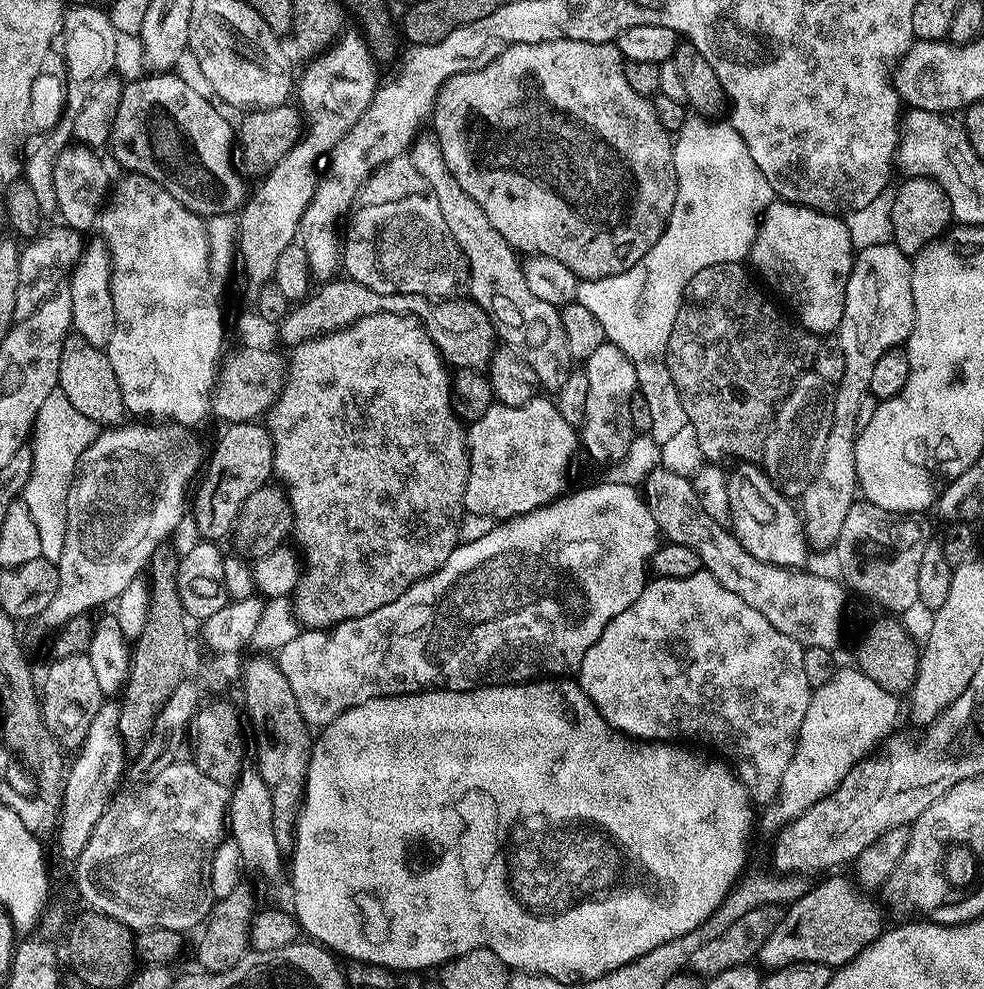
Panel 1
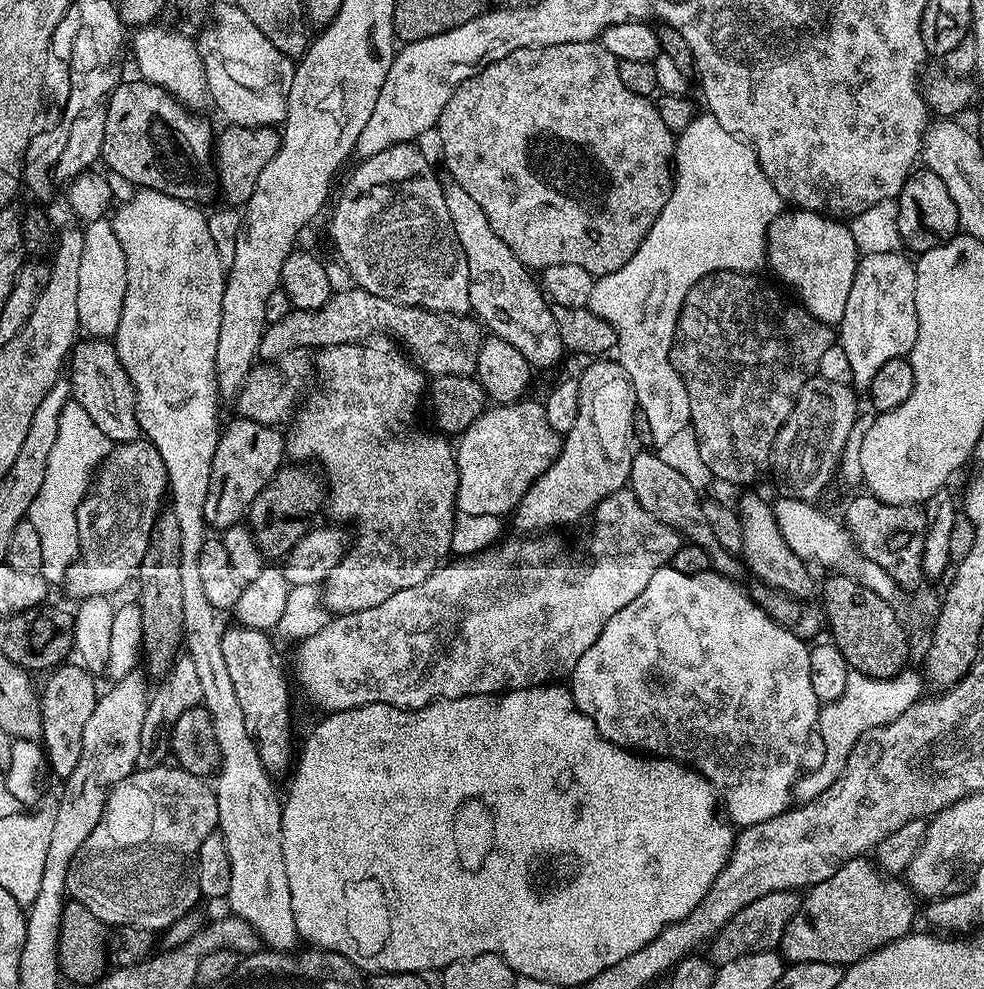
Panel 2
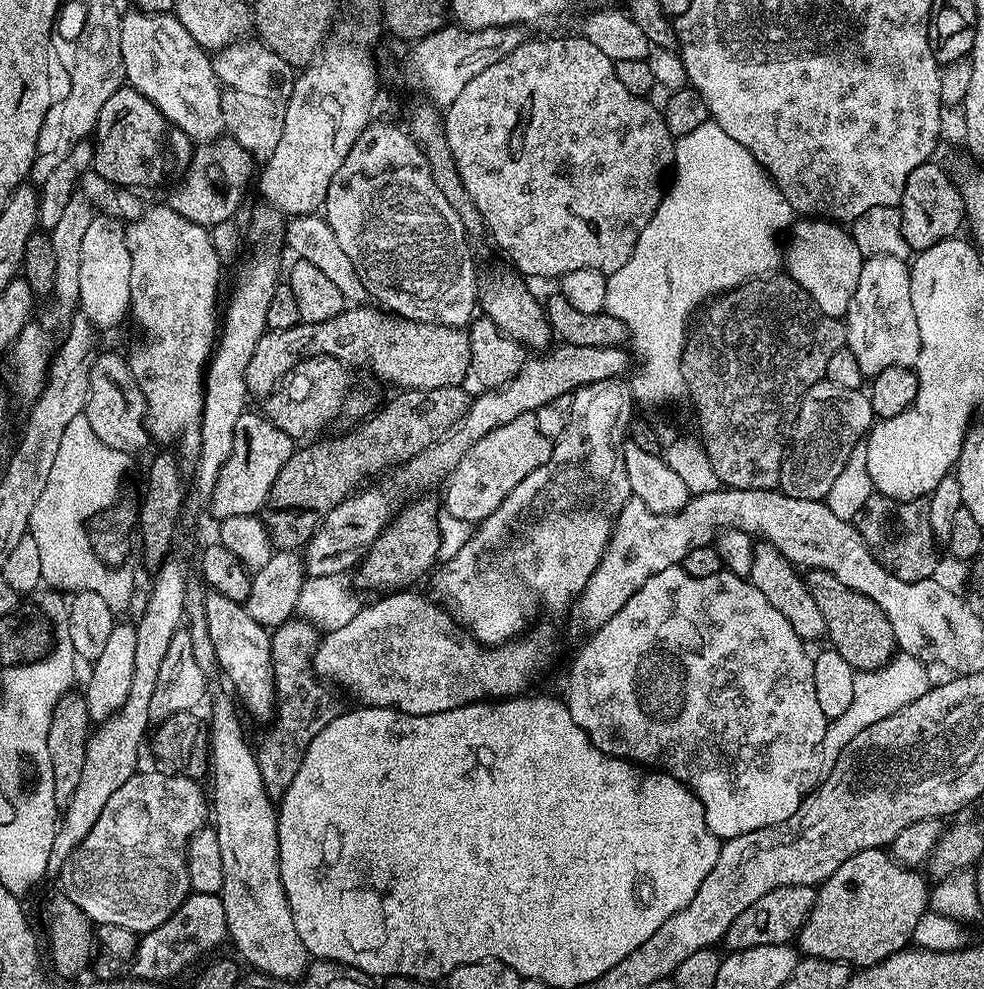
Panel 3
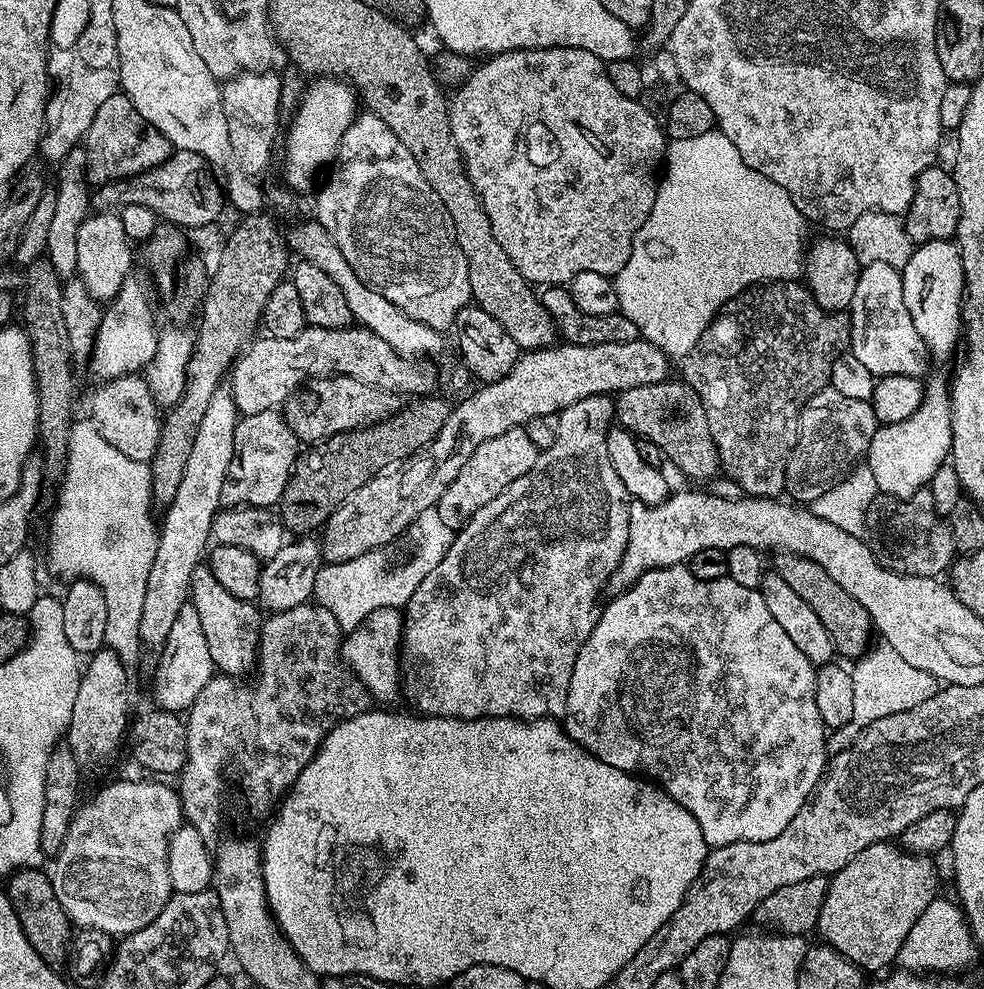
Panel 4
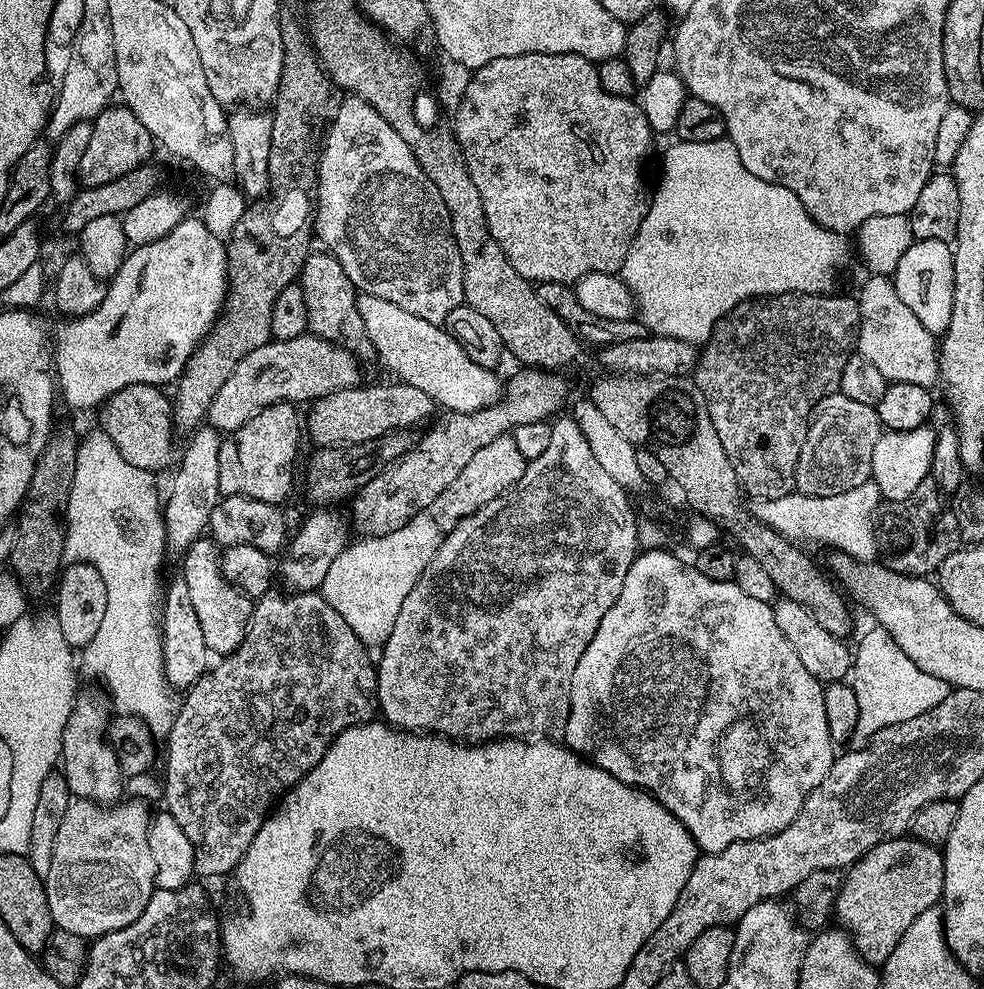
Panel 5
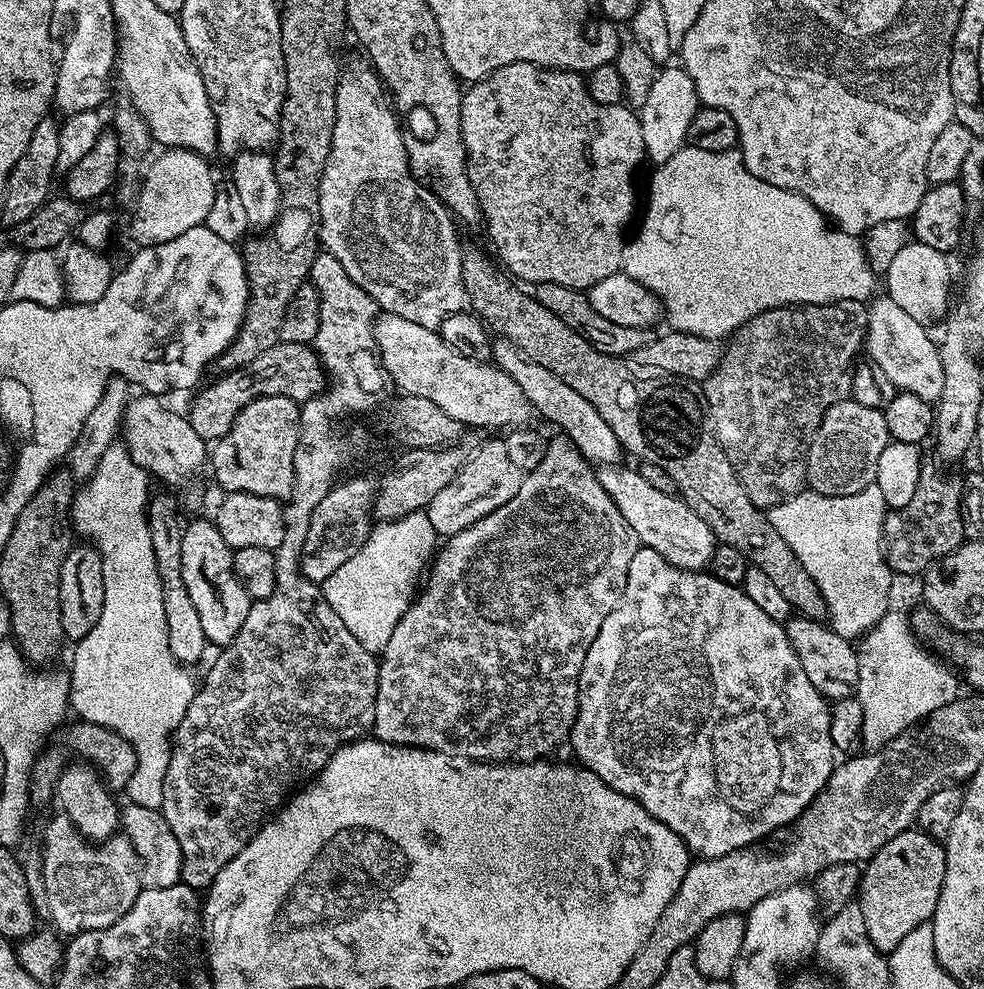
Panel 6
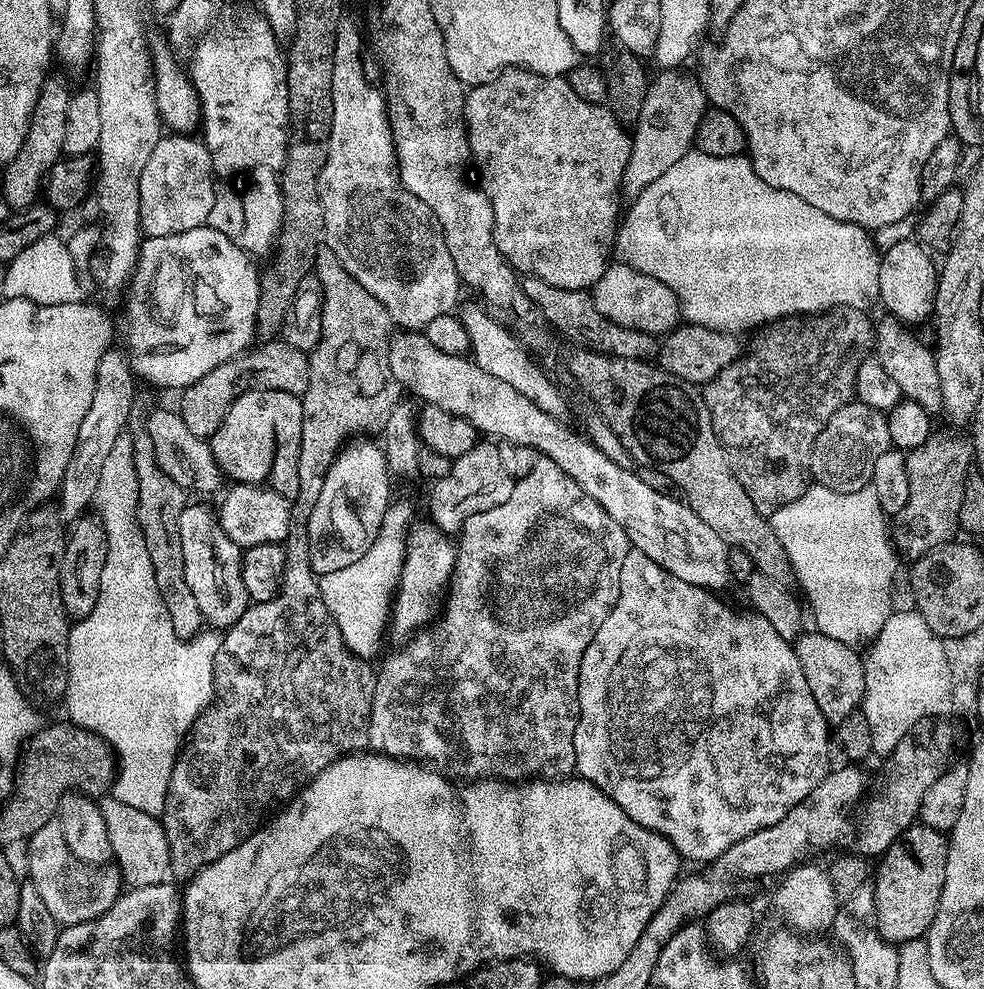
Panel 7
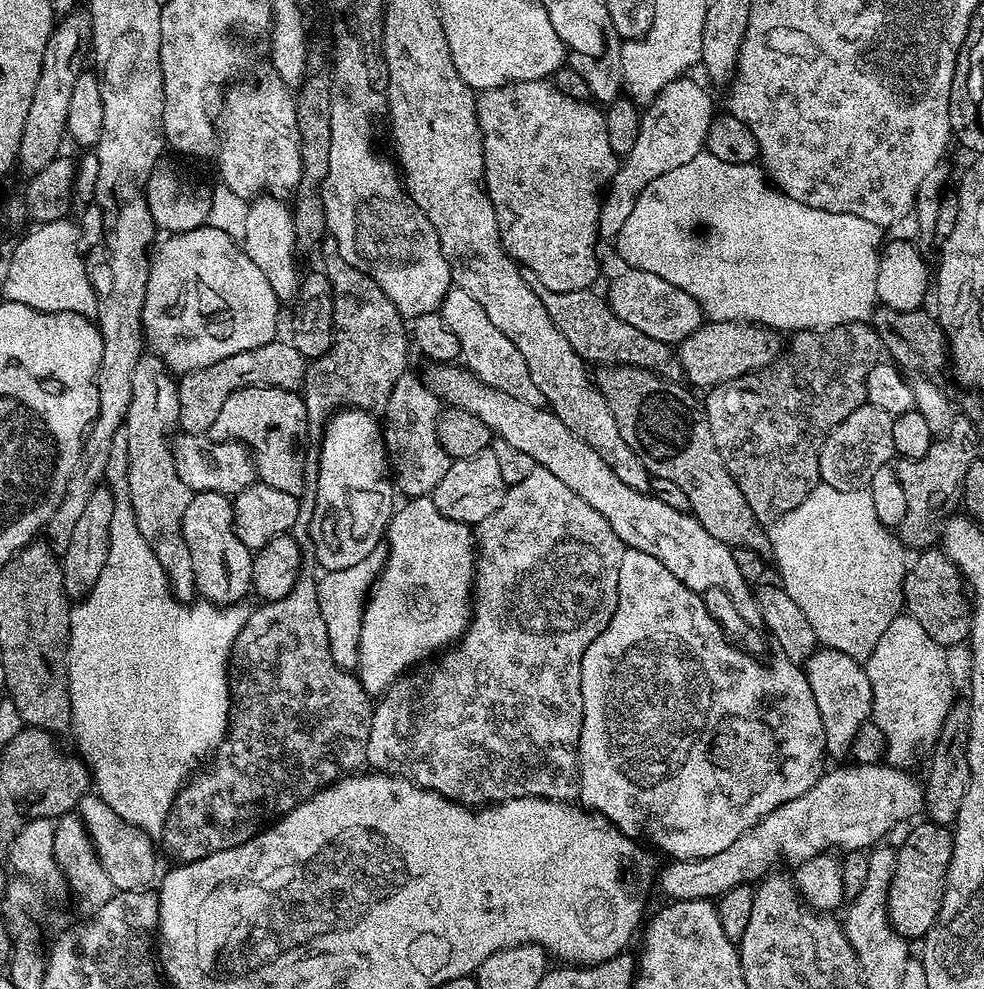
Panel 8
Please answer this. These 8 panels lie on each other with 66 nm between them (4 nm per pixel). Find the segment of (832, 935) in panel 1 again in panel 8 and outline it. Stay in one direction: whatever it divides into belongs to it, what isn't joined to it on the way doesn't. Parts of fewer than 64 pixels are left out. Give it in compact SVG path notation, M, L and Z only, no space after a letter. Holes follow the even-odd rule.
M918 823L911 825L913 828L909 830L904 845L899 845L896 848L896 869L888 895L888 917L890 922L894 926L894 930L909 942L919 941L934 926L934 922L938 918L938 910L942 906L944 888L948 884L948 867L952 861L953 829L943 824Z

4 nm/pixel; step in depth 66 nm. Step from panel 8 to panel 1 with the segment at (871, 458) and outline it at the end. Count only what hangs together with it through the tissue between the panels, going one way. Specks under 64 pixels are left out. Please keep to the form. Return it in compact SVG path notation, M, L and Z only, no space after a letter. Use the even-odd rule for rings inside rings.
M809 370L796 380L790 394L776 412L774 429L768 435L760 462L769 480L788 499L801 499L821 469L826 442L833 426L835 397L835 385L826 382L826 378L822 378L815 370Z

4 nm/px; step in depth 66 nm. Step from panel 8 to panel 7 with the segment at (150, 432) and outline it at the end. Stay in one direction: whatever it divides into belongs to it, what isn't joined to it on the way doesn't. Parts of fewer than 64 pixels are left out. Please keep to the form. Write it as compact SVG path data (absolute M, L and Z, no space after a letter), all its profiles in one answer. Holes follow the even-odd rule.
M140 430L140 433L132 436L132 453L134 470L138 474L136 520L140 523L146 554L150 554L150 566L154 566L154 582L166 606L166 614L170 614L170 622L174 622L174 634L191 638L205 627L206 621L186 582L186 565L182 562L182 534L178 534L178 518L182 518L182 510L189 503L190 496L185 488L178 486L178 482L174 482L174 478L170 478L170 474L158 466L154 442L150 442L147 431Z

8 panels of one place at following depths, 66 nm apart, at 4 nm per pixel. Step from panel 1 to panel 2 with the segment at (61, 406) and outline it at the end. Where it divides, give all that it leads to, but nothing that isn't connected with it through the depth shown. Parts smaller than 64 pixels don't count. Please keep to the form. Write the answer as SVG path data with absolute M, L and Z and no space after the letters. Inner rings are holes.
M69 402L58 418L58 436L54 446L50 446L50 456L46 462L46 476L42 478L42 488L28 508L27 520L38 530L42 542L42 558L38 571L49 585L67 577L69 568L76 563L80 554L76 534L76 507L90 491L94 473L103 464L110 451L110 441L90 419L90 414L82 406Z

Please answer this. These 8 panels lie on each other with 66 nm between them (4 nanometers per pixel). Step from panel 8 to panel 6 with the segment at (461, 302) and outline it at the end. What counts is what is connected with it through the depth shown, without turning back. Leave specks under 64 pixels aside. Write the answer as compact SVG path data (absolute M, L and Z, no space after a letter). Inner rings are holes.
M495 339L490 346L490 356L493 363L506 371L520 386L533 411L558 426L563 431L561 433L571 441L585 460L598 466L616 466L621 463L622 449L618 438L614 438L614 430L610 429L610 426L598 414L598 410L595 410L594 406L591 406L590 402L586 401L586 398L582 397L578 390L571 389L566 382L562 382L546 367L525 359L506 340Z

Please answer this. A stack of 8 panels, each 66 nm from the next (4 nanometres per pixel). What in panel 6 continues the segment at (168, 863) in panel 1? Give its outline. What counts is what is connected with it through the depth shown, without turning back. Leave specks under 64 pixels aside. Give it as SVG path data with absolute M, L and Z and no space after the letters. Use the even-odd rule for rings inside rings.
M59 812L55 813L54 818L47 824L44 830L44 846L42 845L42 860L43 860L43 878L44 886L46 888L46 914L49 915L53 924L52 925L61 935L73 936L80 932L85 932L86 930L98 930L105 929L106 926L112 926L120 920L122 914L126 914L127 910L130 910L134 902L137 900L138 894L142 890L142 885L140 882L139 873L139 860L137 859L137 852L134 850L131 842L128 838L122 834L114 834L110 836L107 840L101 841L97 844L91 844L89 841L85 840L80 836L79 832L72 823L66 817Z

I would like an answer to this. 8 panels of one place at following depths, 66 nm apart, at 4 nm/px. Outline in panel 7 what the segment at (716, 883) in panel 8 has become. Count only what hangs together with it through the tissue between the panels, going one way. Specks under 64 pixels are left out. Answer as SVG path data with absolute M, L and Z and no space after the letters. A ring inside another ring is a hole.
M845 764L842 768L831 769L824 776L822 782L814 788L803 799L798 806L791 808L790 813L786 814L781 821L774 823L773 826L764 827L762 830L755 831L749 838L744 838L740 842L736 842L734 846L730 846L729 850L719 856L712 862L713 873L720 878L756 878L758 876L768 876L770 874L782 874L791 867L805 861L808 854L834 846L845 840L846 836L851 835L850 830L850 809L853 808L860 796L864 792L866 780L861 772L861 767L854 764Z

